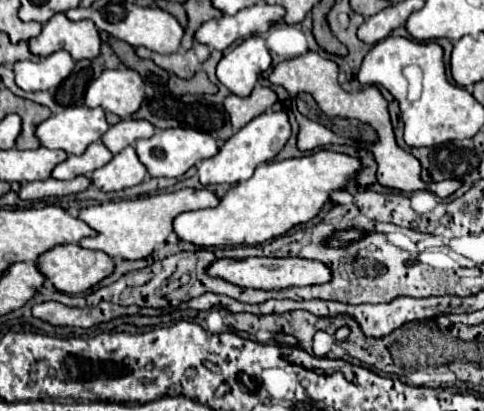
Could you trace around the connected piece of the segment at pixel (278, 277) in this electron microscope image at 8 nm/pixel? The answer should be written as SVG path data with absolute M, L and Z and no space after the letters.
M222 258L216 260L208 268L210 276L220 276L232 284L244 286L244 288L260 288L260 290L282 290L288 286L308 286L308 284L324 284L332 278L330 270L316 260L304 260L304 258L244 258L244 260L232 260Z

